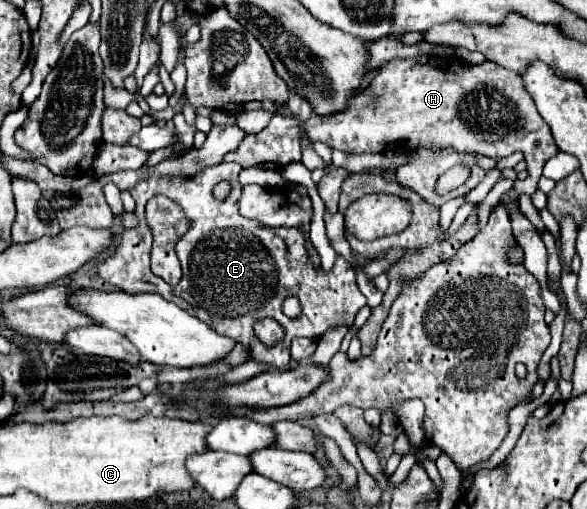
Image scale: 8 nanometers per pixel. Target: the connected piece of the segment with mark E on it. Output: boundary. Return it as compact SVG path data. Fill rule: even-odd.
M221 163L205 169L195 179L163 179L151 175L149 179L141 181L135 189L131 189L131 195L137 203L135 215L139 217L139 227L123 233L115 255L99 265L99 275L125 293L159 293L163 299L179 305L193 317L211 321L211 329L243 343L249 349L251 359L271 367L287 367L289 343L295 335L319 339L335 327L351 329L357 311L365 307L367 301L357 289L353 267L345 257L337 255L333 269L325 273L311 261L305 249L305 233L301 229L271 229L259 221L245 219L239 213L239 197L243 187L237 177L241 169L243 167L239 163ZM219 181L231 181L233 185L229 199L223 203L213 199L213 187ZM155 195L171 197L193 221L193 227L179 239L175 247L183 267L183 277L177 287L167 285L149 269L153 233L145 219L145 205ZM287 295L295 295L303 303L301 319L289 319L281 313L281 303ZM265 317L285 325L285 337L273 347L263 345L253 333L253 325Z

